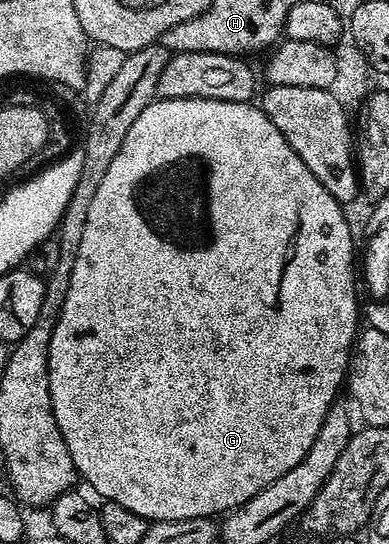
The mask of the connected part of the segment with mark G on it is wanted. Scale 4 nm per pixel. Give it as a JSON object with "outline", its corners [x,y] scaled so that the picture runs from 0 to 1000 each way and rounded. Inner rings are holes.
{"outline":[[[447,180],[445,184],[393,184],[365,210],[355,210],[344,232],[324,244],[324,261],[314,261],[314,276],[293,283],[293,298],[283,298],[283,313],[272,313],[272,327],[252,342],[252,357],[242,357],[242,373],[231,377],[231,395],[221,399],[221,425],[211,428],[211,445],[201,445],[201,474],[190,482],[190,496],[180,504],[180,533],[170,533],[170,555],[159,555],[154,581],[134,608],[129,643],[123,645],[123,693],[129,695],[129,732],[134,733],[134,759],[149,776],[149,790],[159,790],[159,805],[170,813],[170,827],[180,827],[180,842],[190,842],[203,881],[216,882],[260,912],[260,921],[301,925],[344,945],[362,947],[383,960],[404,956],[476,956],[478,952],[509,952],[512,949],[563,950],[609,934],[620,934],[653,908],[684,901],[694,886],[725,879],[735,864],[756,864],[776,842],[807,820],[807,805],[817,805],[817,790],[828,783],[828,768],[866,741],[864,719],[879,713],[897,688],[897,667],[907,656],[910,634],[920,623],[920,612],[931,603],[931,559],[915,553],[915,522],[920,529],[920,471],[905,465],[905,419],[884,399],[887,384],[807,327],[766,290],[766,283],[746,268],[746,261],[694,224],[694,217],[679,206],[676,197],[640,188],[571,188],[540,180]]]}

